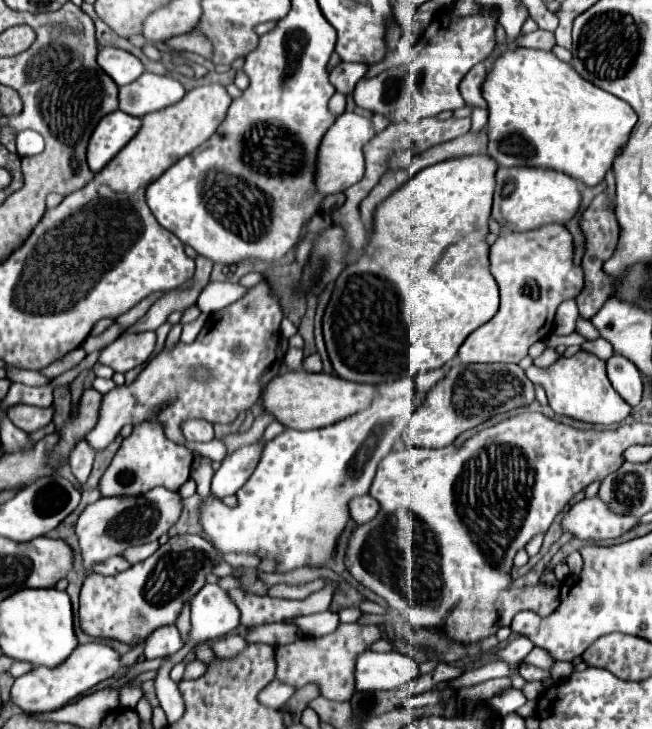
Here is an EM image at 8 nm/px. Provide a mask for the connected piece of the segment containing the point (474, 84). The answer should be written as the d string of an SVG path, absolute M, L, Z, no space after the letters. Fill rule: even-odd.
M480 62L460 82L460 94L468 106L486 108L486 100L482 98L482 84L486 80L486 74L486 66Z

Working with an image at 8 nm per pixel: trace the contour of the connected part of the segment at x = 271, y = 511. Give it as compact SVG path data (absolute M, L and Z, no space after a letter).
M412 378L382 384L378 388L380 388L380 394L372 402L370 408L358 412L356 416L350 416L348 420L340 420L340 424L332 424L332 426L320 428L320 430L306 430L306 432L284 430L274 440L266 442L264 454L262 454L254 474L236 492L236 496L238 496L236 508L228 508L226 504L222 504L220 498L212 496L210 462L206 458L192 462L190 478L196 480L198 494L202 498L200 524L208 536L208 542L214 546L214 550L220 558L230 552L258 556L260 560L272 558L276 562L274 572L278 572L278 574L284 574L284 572L290 572L290 570L296 570L302 566L322 568L324 564L334 560L338 538L350 520L350 512L348 512L350 500L356 496L368 494L378 462L392 450L394 442L402 436L410 414L416 410L416 386L414 386Z

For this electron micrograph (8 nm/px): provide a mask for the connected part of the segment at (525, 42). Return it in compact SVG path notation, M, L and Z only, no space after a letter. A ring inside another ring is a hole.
M536 30L524 36L516 38L518 46L526 46L526 48L540 48L540 50L550 50L556 42L554 42L554 32L548 30Z

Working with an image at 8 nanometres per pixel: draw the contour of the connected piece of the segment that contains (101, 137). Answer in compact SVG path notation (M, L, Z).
M122 110L104 116L88 144L88 164L92 172L100 172L140 130L142 120L132 118Z

